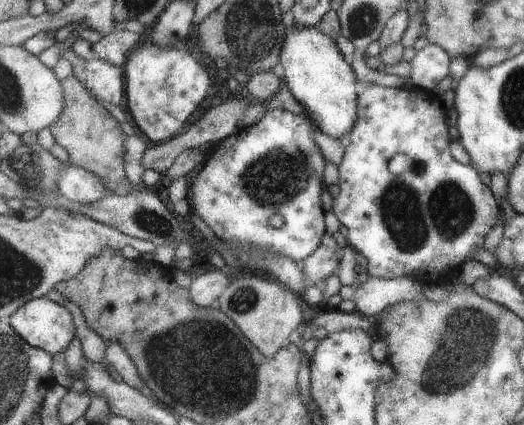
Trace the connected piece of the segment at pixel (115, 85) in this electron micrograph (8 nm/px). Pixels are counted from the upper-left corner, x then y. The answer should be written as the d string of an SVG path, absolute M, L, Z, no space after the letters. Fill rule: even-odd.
M64 33L57 36L56 42L65 44L59 58L73 63L73 75L103 104L119 105L125 97L125 72L123 66L116 66L104 59L82 60L73 51L67 50Z

